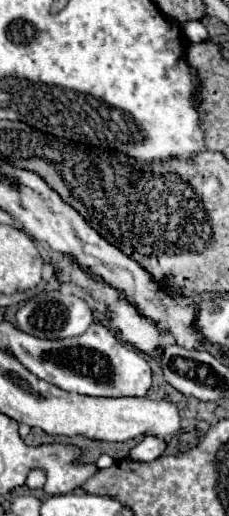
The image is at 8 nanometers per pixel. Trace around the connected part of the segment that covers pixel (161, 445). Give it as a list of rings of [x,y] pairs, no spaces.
[[[145,436],[135,448],[131,448],[127,458],[131,458],[131,460],[137,458],[141,462],[151,462],[151,460],[155,460],[155,458],[159,458],[163,454],[165,446],[167,446],[165,440],[161,440],[157,436]]]

